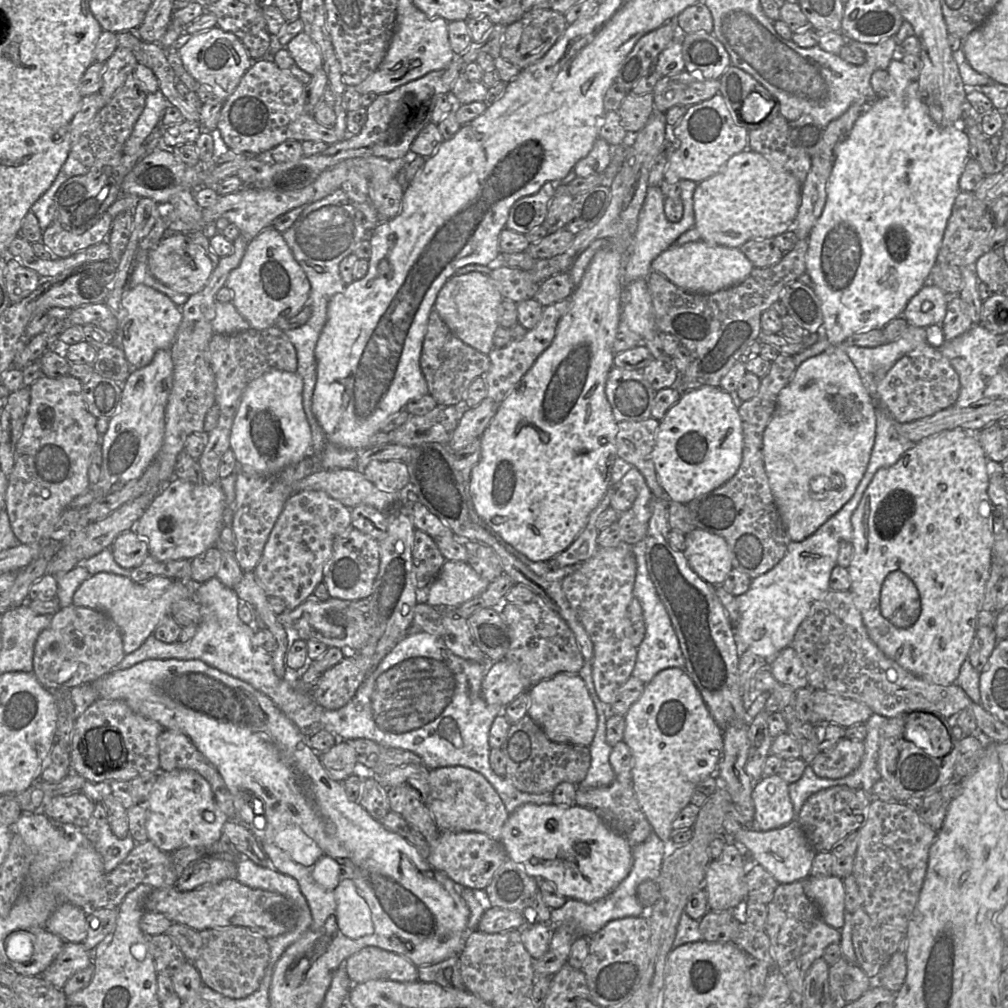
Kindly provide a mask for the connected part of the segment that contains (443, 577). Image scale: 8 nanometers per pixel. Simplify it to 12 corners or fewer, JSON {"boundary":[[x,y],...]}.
{"boundary":[[446,560],[427,589],[431,606],[458,607],[490,582]]}

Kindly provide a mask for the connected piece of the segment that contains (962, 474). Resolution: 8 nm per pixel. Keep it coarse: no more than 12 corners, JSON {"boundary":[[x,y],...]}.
{"boundary":[[942,431],[851,517],[888,658],[955,684],[993,561],[993,467]]}

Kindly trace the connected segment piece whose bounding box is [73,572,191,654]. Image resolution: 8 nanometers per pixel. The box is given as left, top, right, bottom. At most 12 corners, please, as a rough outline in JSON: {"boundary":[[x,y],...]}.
{"boundary":[[100,572],[73,604],[110,616],[129,654],[191,599],[178,579]]}

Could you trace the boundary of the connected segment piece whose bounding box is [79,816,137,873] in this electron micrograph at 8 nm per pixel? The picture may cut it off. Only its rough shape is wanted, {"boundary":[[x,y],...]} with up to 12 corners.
{"boundary":[[93,816],[79,829],[100,854],[106,873],[137,845],[130,834],[119,839],[108,821]]}

